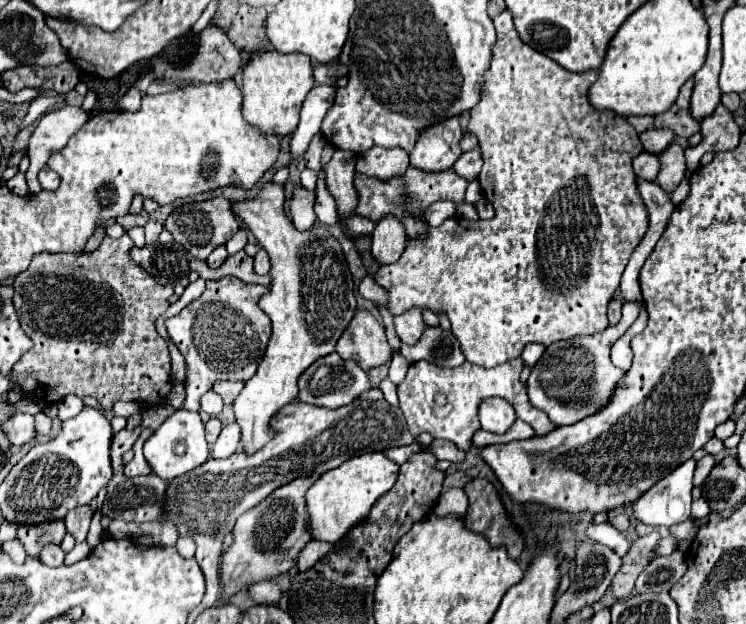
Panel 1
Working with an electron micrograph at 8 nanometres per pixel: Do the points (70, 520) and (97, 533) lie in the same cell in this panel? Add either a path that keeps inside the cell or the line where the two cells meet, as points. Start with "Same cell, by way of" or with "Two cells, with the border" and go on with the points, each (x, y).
Two cells, with the border (86, 541), (94, 513)

